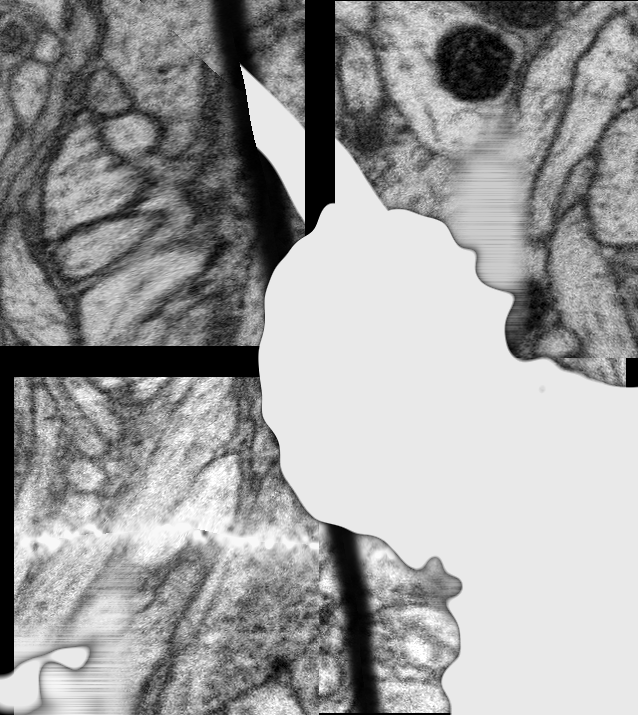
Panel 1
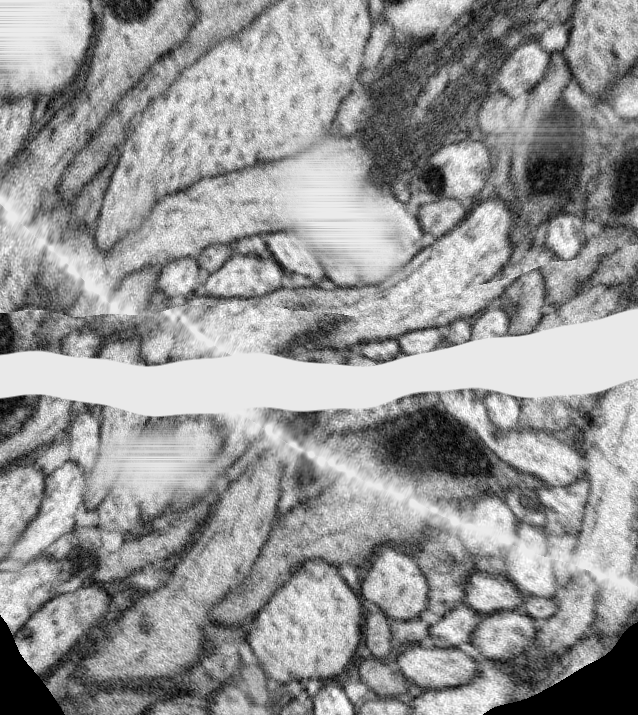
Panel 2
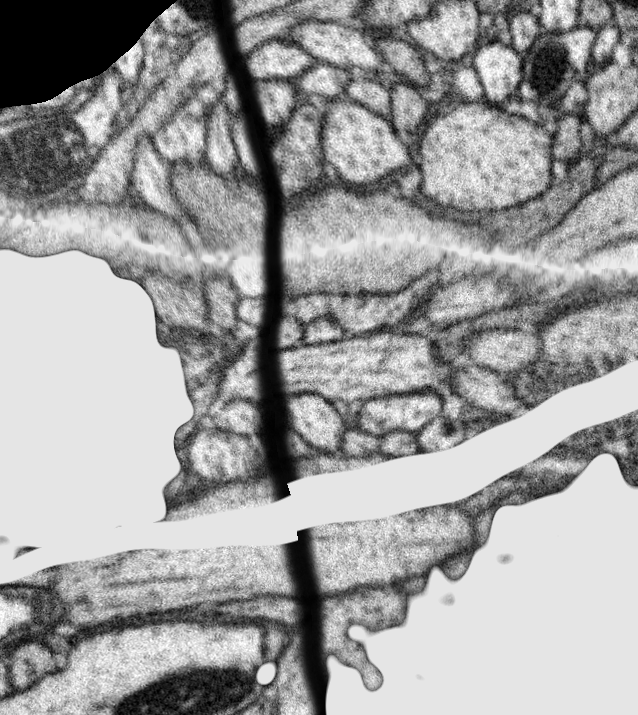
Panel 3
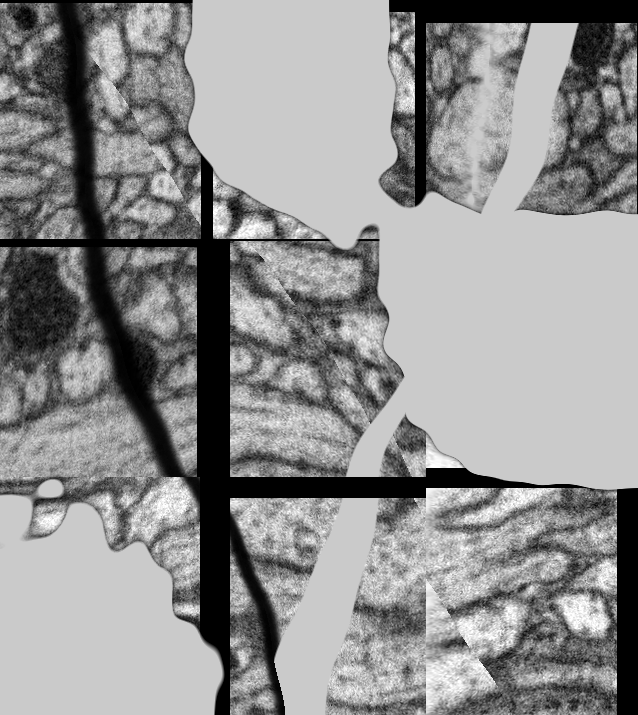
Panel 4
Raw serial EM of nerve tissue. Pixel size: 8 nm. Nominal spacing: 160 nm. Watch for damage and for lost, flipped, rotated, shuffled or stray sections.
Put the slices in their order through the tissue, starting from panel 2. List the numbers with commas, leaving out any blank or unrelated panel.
2, 3, 4, 1

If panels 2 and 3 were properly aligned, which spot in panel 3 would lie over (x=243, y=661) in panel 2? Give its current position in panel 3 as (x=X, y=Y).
(x=575, y=172)

